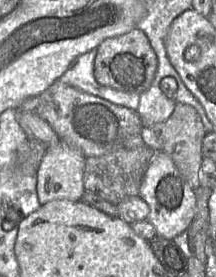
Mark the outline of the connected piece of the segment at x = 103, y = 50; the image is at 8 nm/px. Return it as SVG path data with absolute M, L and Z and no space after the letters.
M135 27L116 37L105 39L96 48L94 76L97 82L123 92L141 94L147 90L157 70L157 56L145 33Z

